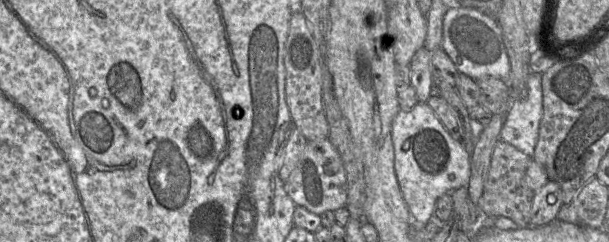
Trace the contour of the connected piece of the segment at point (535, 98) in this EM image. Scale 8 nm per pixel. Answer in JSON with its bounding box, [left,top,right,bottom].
[500,72,543,157]

